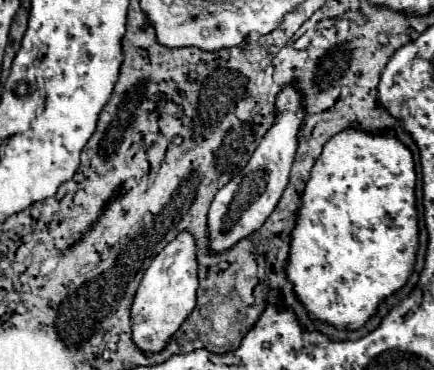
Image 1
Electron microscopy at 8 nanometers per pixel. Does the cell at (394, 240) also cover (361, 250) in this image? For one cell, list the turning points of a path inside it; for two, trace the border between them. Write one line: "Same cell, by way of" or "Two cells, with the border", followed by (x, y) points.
Same cell, by way of (378, 249)

